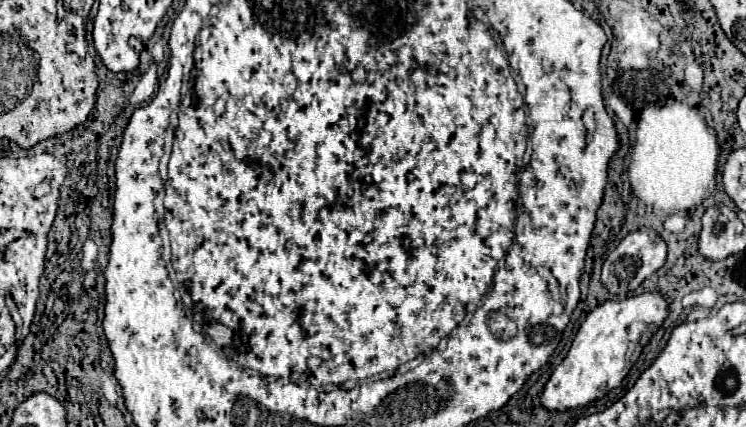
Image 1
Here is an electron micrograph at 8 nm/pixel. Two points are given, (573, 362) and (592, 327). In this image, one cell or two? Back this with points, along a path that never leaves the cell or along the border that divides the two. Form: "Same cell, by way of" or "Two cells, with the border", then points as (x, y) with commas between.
Same cell, by way of (586, 345)

